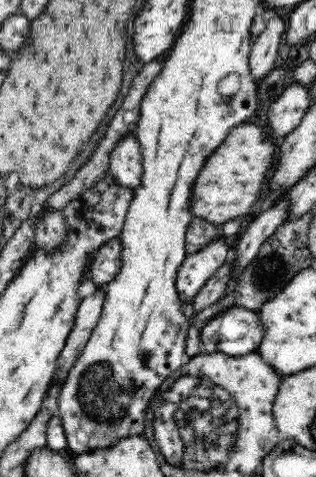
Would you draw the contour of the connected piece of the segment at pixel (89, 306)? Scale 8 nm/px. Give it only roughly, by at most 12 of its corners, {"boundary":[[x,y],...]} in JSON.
{"boundary":[[104,288],[84,297],[57,360],[54,381],[68,371],[102,314]]}

